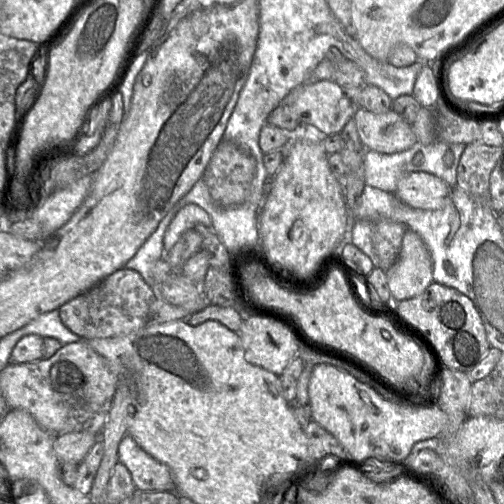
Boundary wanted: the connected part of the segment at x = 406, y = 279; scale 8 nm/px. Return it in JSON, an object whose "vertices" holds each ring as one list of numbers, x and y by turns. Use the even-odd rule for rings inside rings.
{"vertices":[[405,231,399,256,385,272,395,302,418,296,433,283,431,255,416,232]]}

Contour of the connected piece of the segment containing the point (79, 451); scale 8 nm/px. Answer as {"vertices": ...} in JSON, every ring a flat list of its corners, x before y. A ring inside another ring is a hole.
{"vertices":[[86,431,65,433,56,436,53,449,60,463,79,464,99,439,99,435]]}

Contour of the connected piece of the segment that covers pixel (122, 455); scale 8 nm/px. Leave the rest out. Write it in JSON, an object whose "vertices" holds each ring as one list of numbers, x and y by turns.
{"vertices":[[127,435,120,442,118,459,130,472,137,490,145,492,176,491,169,468,143,450,131,435]]}

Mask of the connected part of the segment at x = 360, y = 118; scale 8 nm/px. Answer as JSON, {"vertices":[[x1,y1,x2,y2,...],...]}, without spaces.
{"vertices":[[358,108,354,120,360,140,368,150,393,154,407,150,417,141,412,125,392,109,374,113]]}

